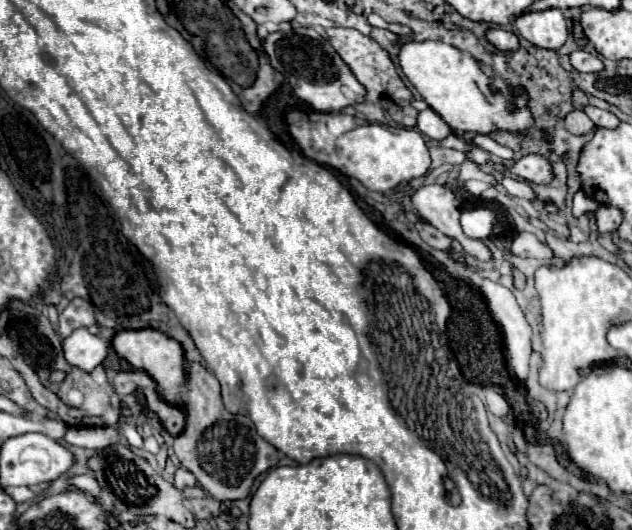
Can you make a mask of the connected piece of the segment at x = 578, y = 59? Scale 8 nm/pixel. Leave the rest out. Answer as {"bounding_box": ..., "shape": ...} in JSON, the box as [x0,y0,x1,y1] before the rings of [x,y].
{"bounding_box":[570,50,604,72],"shape":[[[576,50],[570,54],[570,60],[572,60],[572,66],[578,70],[578,72],[602,72],[604,70],[604,64],[598,56],[592,56],[584,50]]]}

